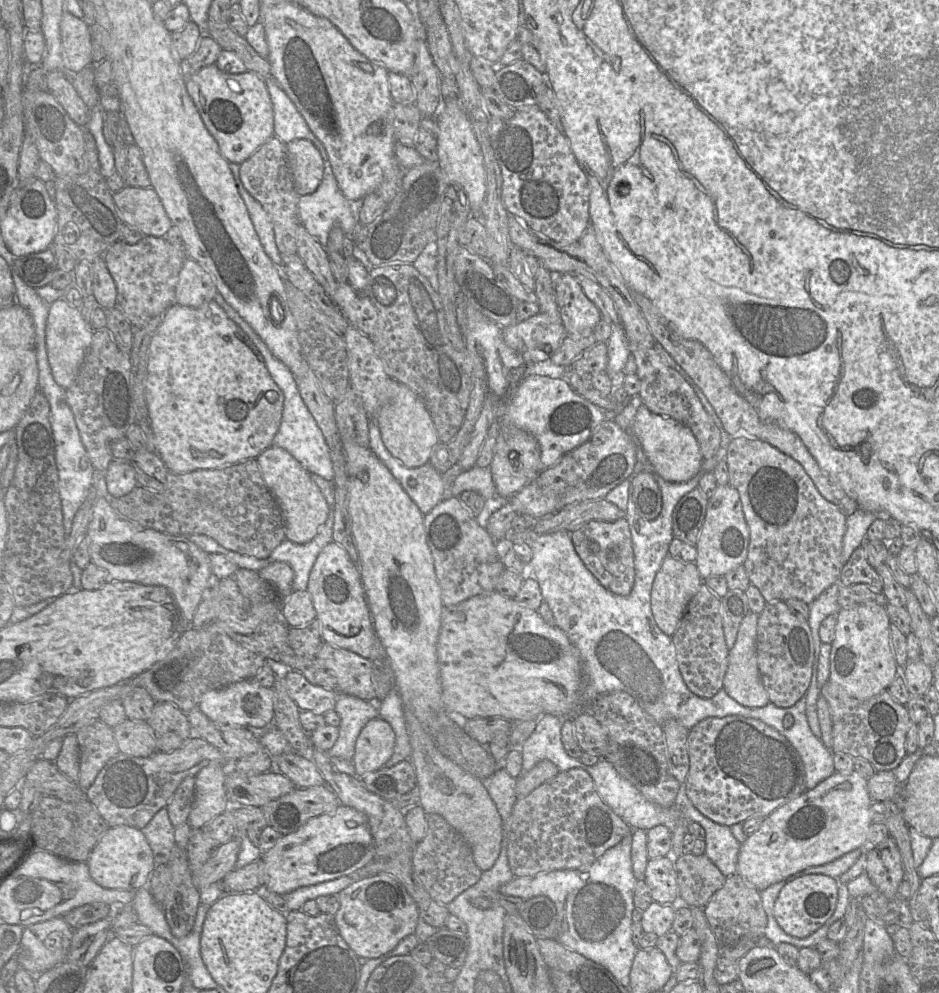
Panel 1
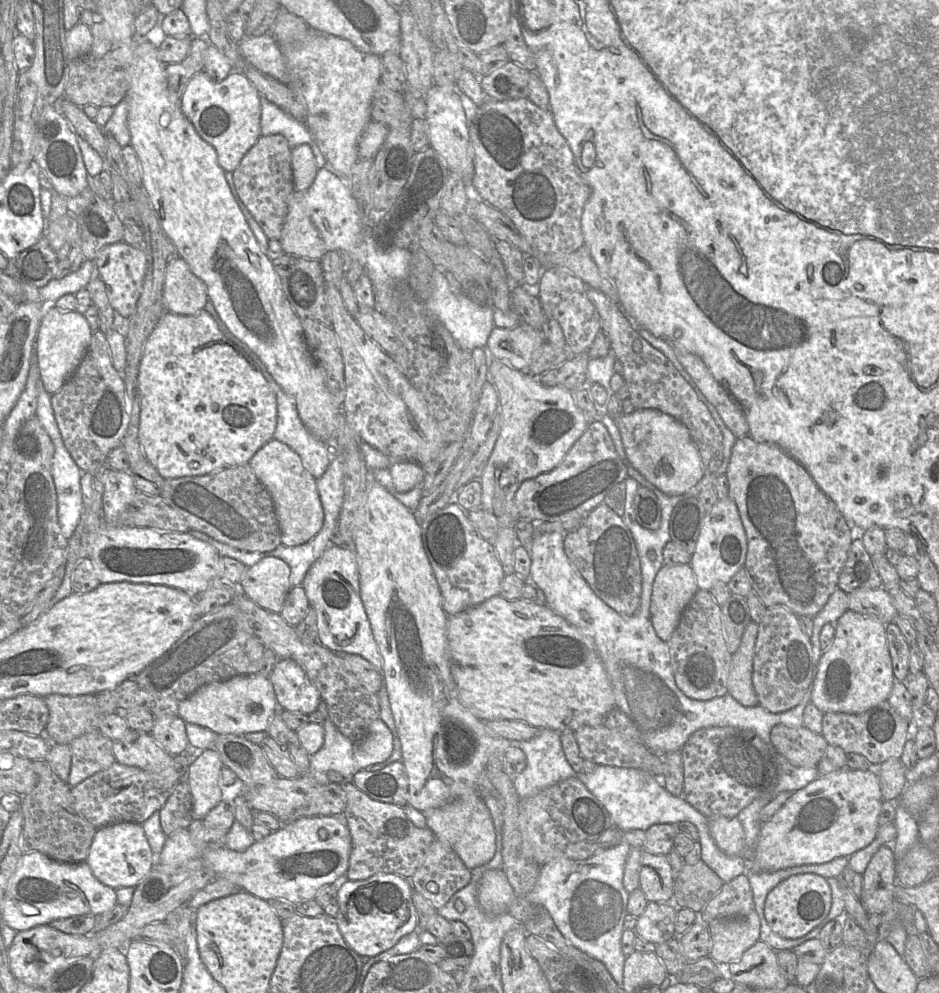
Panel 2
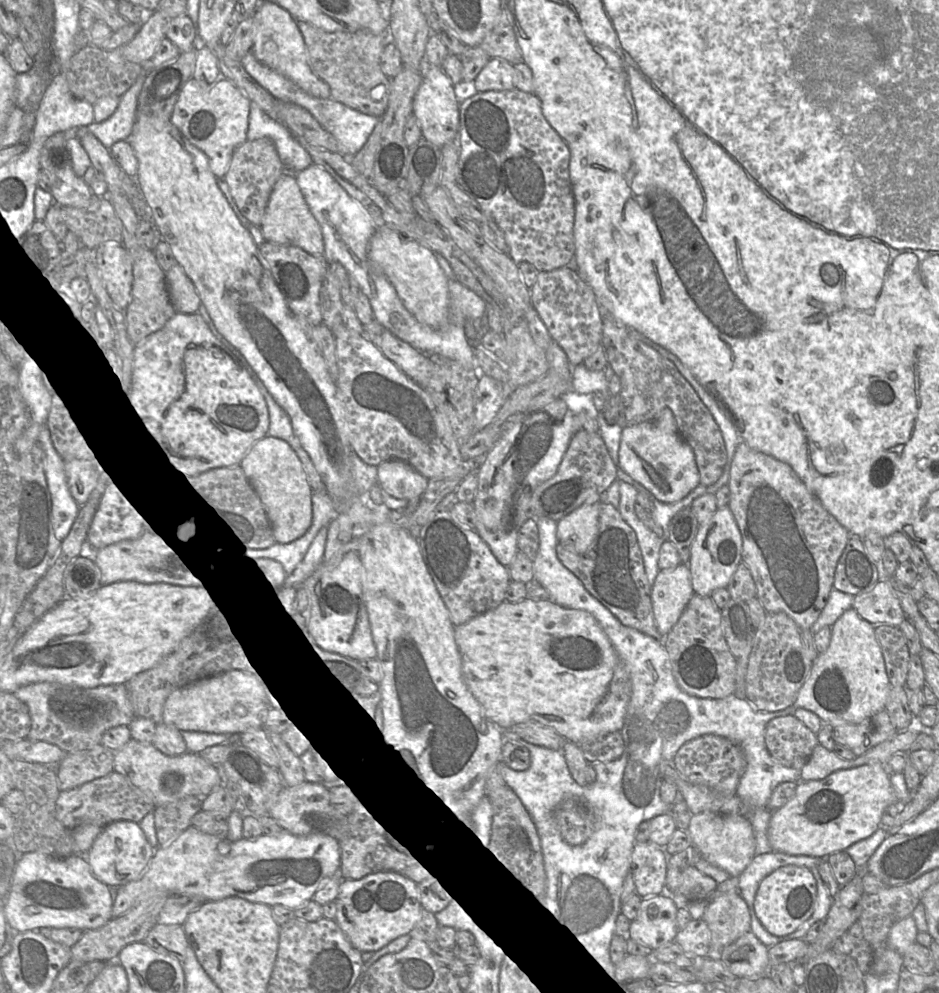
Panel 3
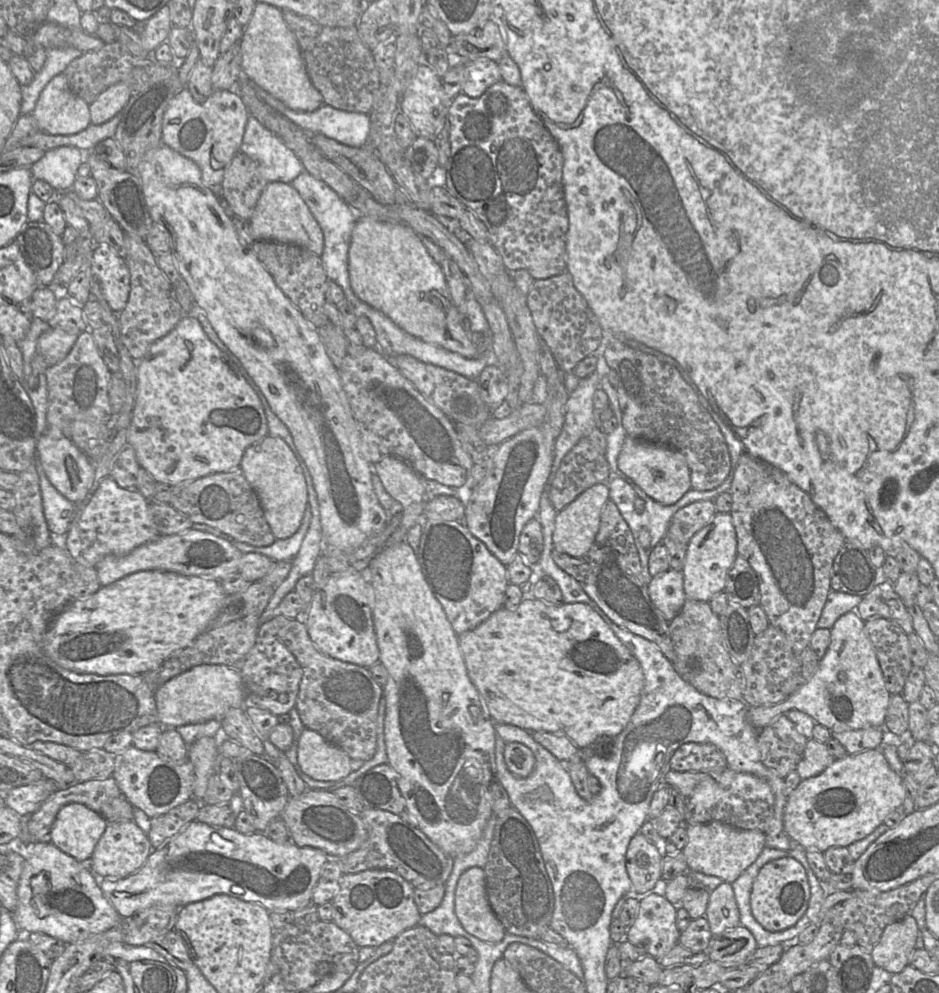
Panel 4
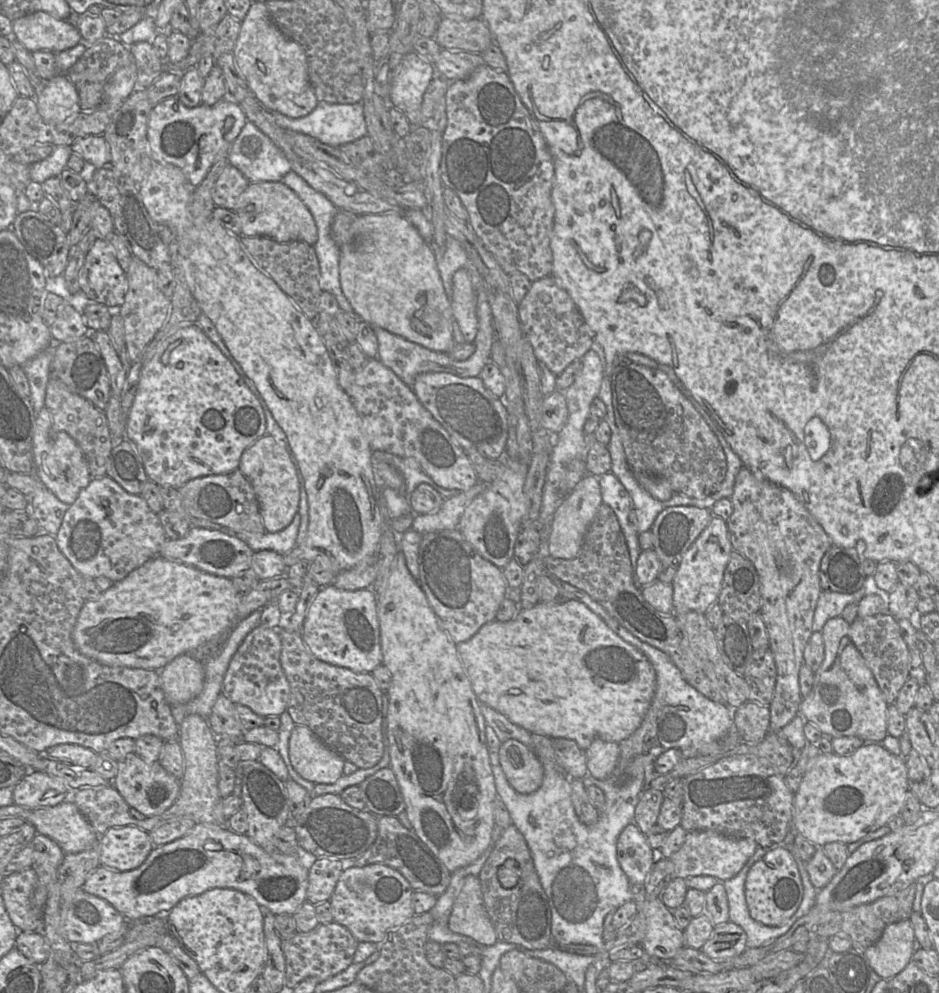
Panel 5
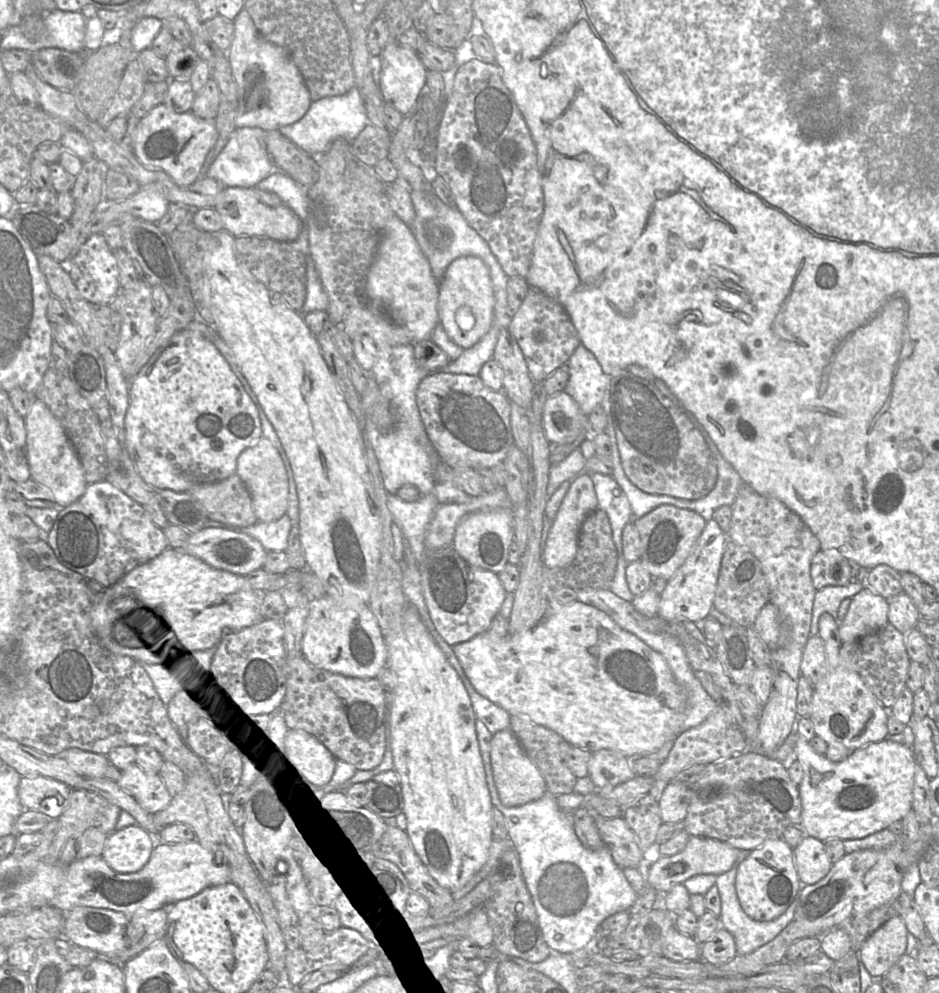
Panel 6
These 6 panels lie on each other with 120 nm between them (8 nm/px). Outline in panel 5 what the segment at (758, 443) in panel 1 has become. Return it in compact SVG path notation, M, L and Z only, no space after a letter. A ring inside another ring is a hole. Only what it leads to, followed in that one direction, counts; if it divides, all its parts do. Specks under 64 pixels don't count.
M744 464L736 476L730 499L733 511L727 525L732 548L752 562L760 581L760 614L768 633L769 648L777 671L773 698L768 706L769 730L776 733L799 714L802 701L799 671L804 662L805 646L813 632L814 612L822 591L819 579L820 563L826 551L834 545L822 526L789 489L762 477Z

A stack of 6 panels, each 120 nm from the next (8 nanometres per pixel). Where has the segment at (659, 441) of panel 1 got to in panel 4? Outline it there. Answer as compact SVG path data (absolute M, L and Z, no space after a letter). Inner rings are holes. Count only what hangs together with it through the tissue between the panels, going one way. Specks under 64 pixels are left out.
M626 436L617 465L650 498L662 505L673 505L691 489L690 471L684 455L668 446Z

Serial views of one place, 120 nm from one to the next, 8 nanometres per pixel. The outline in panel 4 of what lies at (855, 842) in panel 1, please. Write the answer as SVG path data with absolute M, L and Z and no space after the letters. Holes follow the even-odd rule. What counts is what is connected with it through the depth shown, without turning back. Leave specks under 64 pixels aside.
M881 749L866 750L836 759L821 774L801 780L787 797L784 829L805 850L823 853L831 847L847 847L883 824L904 798L903 775L891 769Z

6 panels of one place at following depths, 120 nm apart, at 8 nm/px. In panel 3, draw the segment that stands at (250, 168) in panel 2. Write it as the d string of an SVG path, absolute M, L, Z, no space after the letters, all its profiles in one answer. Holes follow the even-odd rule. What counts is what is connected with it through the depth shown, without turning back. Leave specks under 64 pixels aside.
M269 138L254 141L247 140L234 151L229 170L224 180L227 182L232 197L243 216L256 227L262 225L270 195L276 182L285 171L275 145Z

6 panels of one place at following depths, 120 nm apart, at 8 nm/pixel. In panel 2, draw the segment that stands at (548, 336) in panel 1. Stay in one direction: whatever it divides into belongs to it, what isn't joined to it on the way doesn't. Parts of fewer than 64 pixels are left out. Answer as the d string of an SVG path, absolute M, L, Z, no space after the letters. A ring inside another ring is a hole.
M520 323L513 328L493 327L486 348L492 358L518 371L526 371L533 352L544 342L541 330Z

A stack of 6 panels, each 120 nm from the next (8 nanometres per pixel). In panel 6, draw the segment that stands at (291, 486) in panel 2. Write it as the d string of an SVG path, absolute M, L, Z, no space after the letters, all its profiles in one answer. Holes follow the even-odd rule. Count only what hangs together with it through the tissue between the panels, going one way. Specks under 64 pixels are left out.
M264 436L256 439L237 458L236 474L247 486L255 515L260 522L273 522L287 512L288 477L283 460L275 446Z

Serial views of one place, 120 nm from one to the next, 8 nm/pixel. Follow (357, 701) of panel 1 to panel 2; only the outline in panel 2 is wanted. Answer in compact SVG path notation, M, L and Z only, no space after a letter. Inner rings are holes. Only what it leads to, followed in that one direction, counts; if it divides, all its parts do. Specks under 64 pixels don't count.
M327 718L321 725L324 729L322 747L309 759L309 772L306 775L325 776L333 771L351 782L353 775L360 771L354 760L354 744L341 734L332 721Z

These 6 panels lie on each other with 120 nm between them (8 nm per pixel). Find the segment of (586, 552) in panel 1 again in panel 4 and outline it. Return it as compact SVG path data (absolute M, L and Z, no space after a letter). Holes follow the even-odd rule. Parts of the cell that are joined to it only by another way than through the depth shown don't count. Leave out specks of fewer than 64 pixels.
M608 500L604 505L598 533L584 556L571 557L553 548L551 557L560 569L579 583L614 624L655 643L673 665L675 651L669 622L650 600L633 533L613 501Z

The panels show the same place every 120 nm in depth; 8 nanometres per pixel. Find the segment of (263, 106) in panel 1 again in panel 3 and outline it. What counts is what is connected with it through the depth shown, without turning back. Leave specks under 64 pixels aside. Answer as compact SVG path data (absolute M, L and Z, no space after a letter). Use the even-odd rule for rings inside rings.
M190 78L180 92L170 122L186 141L207 156L211 172L217 180L222 180L229 170L234 151L247 141L250 107L250 99L225 78L220 78L211 89L203 88L197 80Z

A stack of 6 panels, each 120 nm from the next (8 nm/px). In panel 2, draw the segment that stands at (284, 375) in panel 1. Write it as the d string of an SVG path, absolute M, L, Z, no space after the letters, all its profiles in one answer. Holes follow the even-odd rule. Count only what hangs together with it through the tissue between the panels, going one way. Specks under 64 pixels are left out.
M264 365L263 368L264 377L277 398L277 423L273 437L291 447L300 456L304 468L317 480L331 461L328 445L306 428L299 417L295 399L281 388Z

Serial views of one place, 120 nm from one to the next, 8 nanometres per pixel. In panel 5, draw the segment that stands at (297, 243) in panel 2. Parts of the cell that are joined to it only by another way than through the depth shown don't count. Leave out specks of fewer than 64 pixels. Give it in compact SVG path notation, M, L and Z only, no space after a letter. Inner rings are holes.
M281 181L251 182L239 196L235 212L244 236L269 237L279 243L303 241L311 246L317 241L313 216L297 194Z

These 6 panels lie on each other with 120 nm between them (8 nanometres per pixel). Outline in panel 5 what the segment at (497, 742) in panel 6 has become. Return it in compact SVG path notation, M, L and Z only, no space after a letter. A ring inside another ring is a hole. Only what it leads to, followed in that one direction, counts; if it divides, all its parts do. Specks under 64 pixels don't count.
M515 739L501 744L500 764L509 784L520 794L531 794L542 784L544 768L534 751Z

